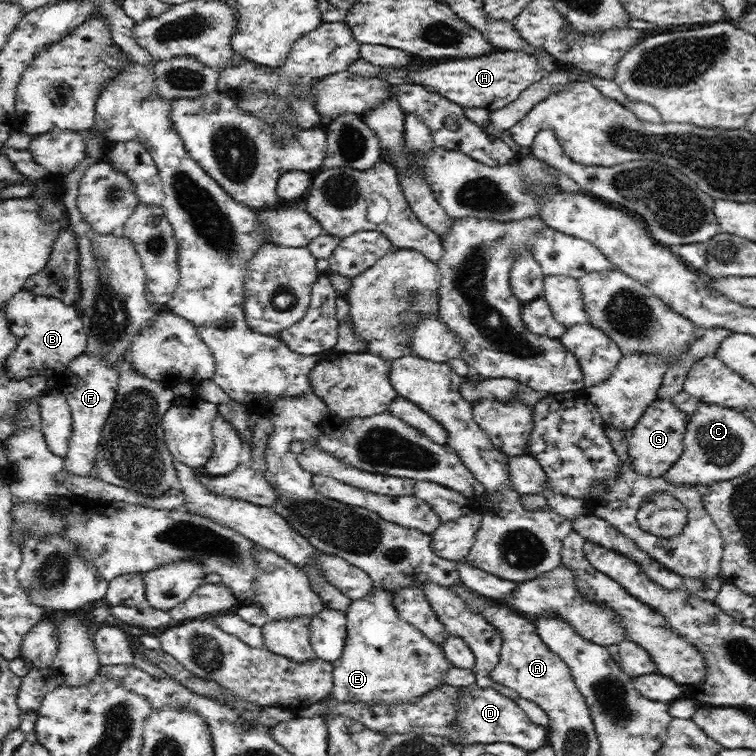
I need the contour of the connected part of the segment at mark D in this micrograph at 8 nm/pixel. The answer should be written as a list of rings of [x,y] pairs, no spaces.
[[[477,684],[460,687],[456,689],[449,706],[453,711],[453,723],[448,728],[448,737],[456,745],[464,747],[502,742],[529,753],[549,746],[548,728],[532,722],[512,697],[492,687]]]

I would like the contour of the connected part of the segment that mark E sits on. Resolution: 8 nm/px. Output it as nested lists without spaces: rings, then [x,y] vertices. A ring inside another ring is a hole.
[[[373,586],[368,594],[354,599],[345,610],[347,616],[347,636],[344,652],[334,661],[334,688],[329,695],[338,701],[358,702],[397,701],[419,697],[432,687],[442,683],[442,673],[451,666],[442,649],[429,644],[429,640],[413,626],[401,619],[396,609],[396,590],[386,586]]]

